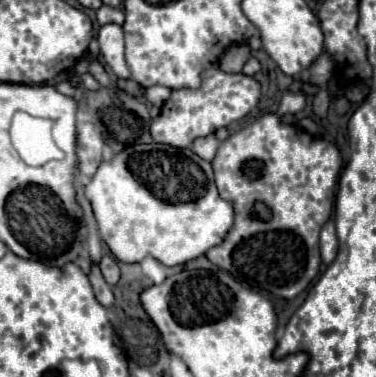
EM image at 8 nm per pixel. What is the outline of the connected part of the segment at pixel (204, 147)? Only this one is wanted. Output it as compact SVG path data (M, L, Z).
M208 135L208 137L196 139L196 141L194 141L194 145L192 145L192 151L194 151L196 155L200 155L202 159L212 161L212 159L216 157L218 145L220 145L220 141L216 139L216 135Z

